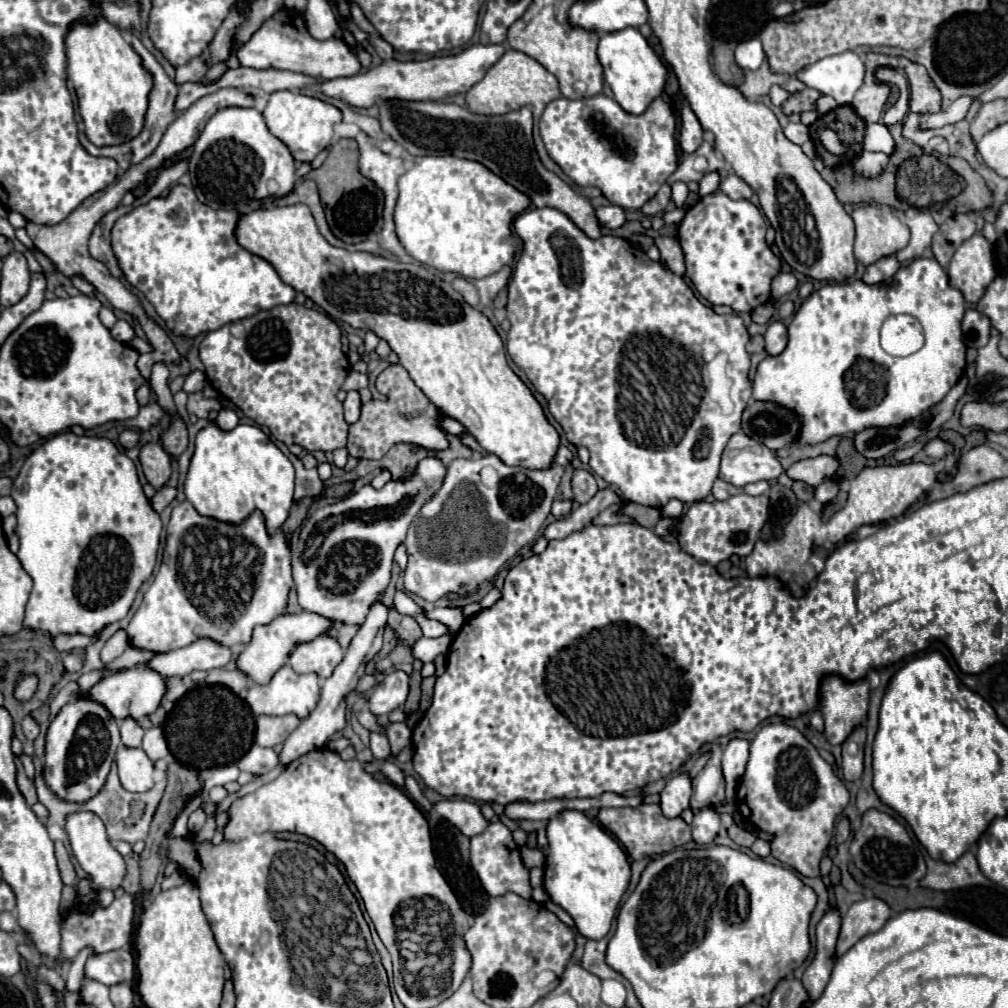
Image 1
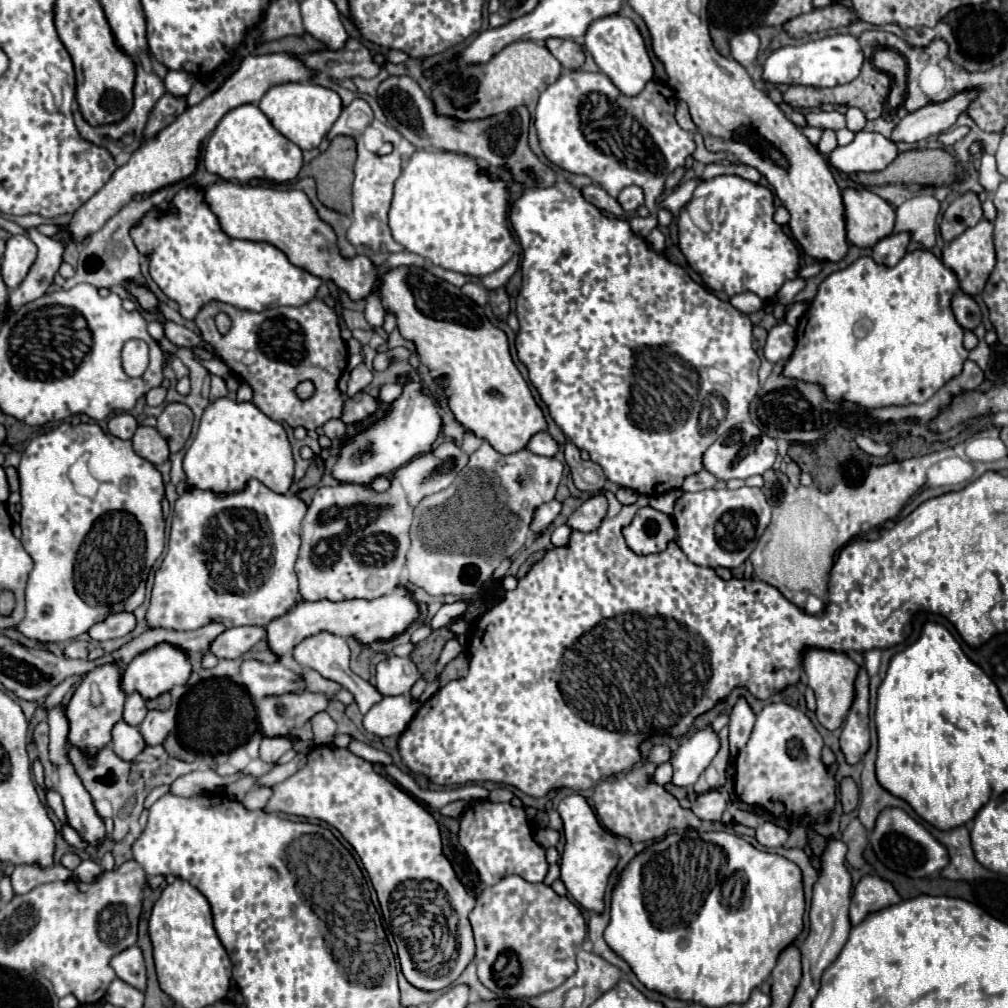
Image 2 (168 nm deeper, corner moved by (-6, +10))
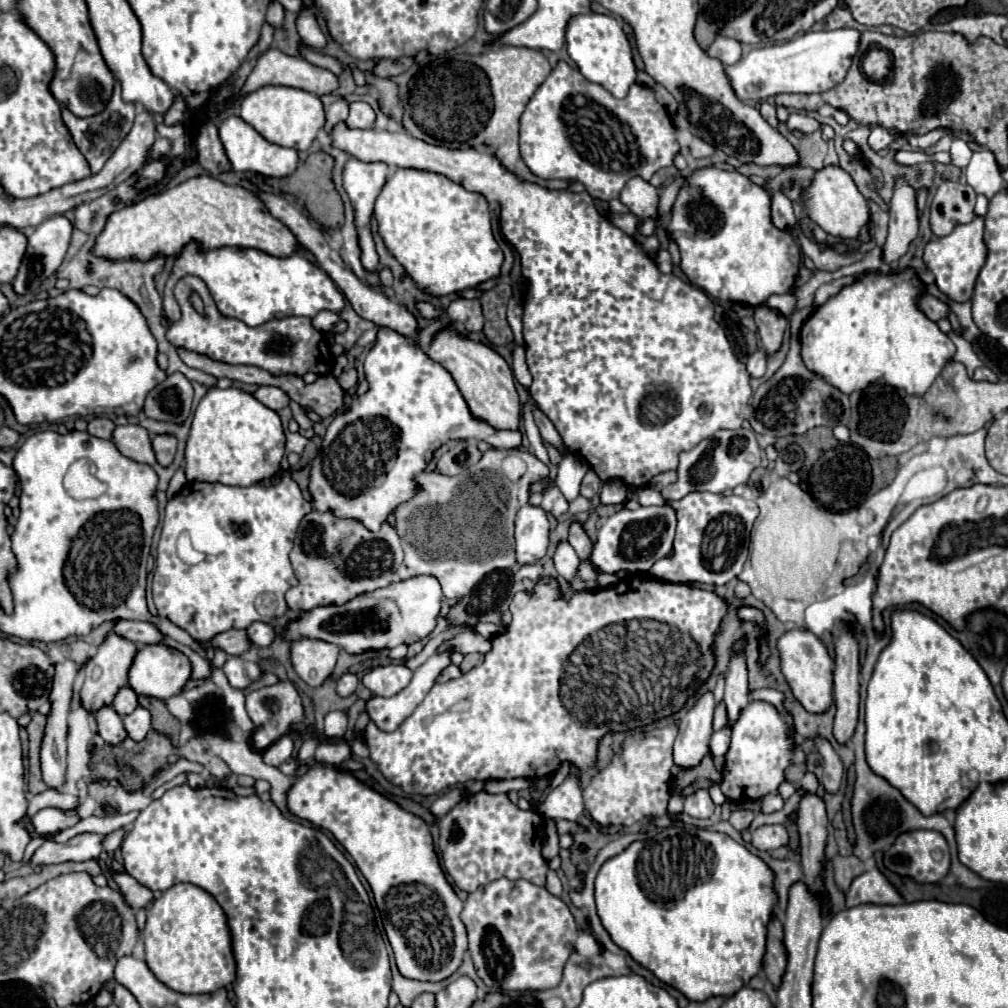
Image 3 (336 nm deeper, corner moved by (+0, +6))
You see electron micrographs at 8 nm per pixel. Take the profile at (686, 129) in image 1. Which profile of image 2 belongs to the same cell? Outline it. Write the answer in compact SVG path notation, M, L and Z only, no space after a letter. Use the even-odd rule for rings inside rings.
M679 101L679 103L677 103L675 119L677 119L677 123L681 125L681 129L685 129L685 131L697 131L697 127L693 125L693 121L691 121L691 117L689 117L689 109L687 109L685 101Z

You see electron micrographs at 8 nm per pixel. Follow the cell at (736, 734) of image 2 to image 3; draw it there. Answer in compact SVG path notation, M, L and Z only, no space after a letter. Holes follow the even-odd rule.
M737 653L731 659L727 677L725 677L725 707L727 707L727 727L733 727L749 703L749 689L747 689L747 669L745 659Z

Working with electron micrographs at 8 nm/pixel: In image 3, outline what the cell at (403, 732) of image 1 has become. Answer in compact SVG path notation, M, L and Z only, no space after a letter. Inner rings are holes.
M301 639L291 643L291 663L295 673L311 687L319 687L333 673L339 647L319 639Z

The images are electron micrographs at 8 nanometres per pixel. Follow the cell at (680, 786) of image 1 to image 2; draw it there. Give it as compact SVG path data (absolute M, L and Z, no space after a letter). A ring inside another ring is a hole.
M711 725L695 731L683 743L679 743L671 763L673 763L673 783L679 787L693 785L699 775L707 769L711 759L721 747L719 735Z

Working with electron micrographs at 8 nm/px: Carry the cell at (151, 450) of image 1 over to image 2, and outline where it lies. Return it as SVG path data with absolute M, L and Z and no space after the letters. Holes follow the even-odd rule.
M139 425L131 443L135 453L153 465L161 465L169 459L169 447L155 427Z

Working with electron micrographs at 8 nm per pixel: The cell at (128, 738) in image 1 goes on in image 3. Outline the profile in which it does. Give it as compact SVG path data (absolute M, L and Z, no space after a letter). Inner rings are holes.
M123 687L123 689L119 689L119 693L117 693L115 701L113 701L113 709L115 709L121 717L125 717L125 715L133 713L137 707L139 707L139 703L137 703L137 695L135 695L135 691L133 691L131 687Z

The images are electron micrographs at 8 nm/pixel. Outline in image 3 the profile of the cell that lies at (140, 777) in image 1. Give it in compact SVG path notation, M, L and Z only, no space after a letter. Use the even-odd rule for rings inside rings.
M103 707L95 713L99 735L107 745L119 745L127 739L127 731L123 729L123 719L115 713L113 707Z

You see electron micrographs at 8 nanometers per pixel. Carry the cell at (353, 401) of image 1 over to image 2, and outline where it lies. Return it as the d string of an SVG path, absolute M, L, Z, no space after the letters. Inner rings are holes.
M359 363L353 371L351 371L351 377L349 377L349 383L347 383L347 395L355 395L359 391L363 391L369 383L371 383L371 371L365 367L365 363Z

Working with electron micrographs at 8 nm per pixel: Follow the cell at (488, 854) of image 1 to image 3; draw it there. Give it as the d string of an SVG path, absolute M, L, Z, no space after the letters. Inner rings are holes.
M475 793L463 797L445 817L439 819L439 849L443 853L443 867L453 877L455 885L467 893L473 893L485 883L507 877L511 881L525 879L533 885L545 885L547 861L541 855L541 841L545 835L545 821L537 811L521 811L507 795Z

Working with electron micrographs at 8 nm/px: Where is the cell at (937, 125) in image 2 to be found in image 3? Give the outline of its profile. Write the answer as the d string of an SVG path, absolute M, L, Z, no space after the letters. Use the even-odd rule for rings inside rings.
M881 125L873 127L873 131L871 131L871 135L869 135L869 145L871 145L871 149L875 149L875 151L887 149L893 141L895 141L895 135L889 133L889 131L887 131L885 127L881 127Z

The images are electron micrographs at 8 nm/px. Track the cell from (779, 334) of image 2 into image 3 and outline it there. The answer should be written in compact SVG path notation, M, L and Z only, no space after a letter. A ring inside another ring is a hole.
M757 349L749 361L747 361L747 371L751 377L763 377L767 371L767 353L763 349Z

